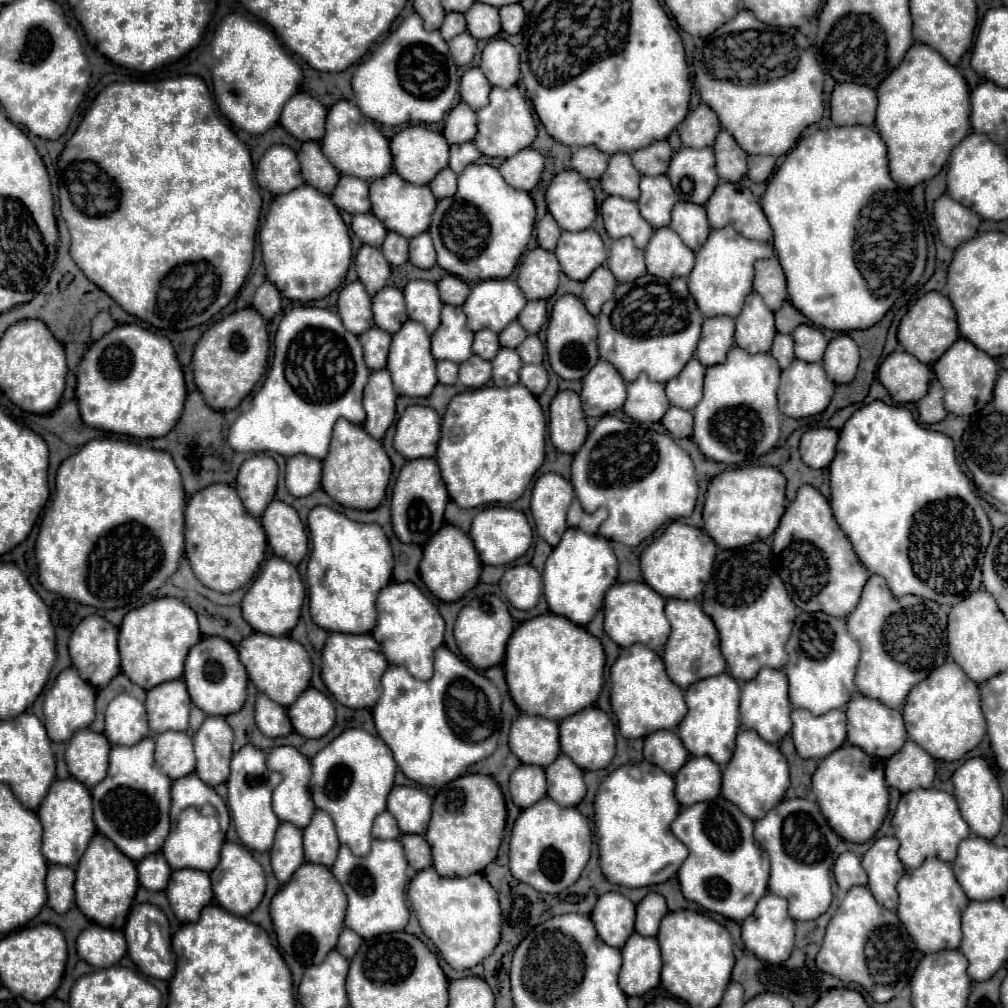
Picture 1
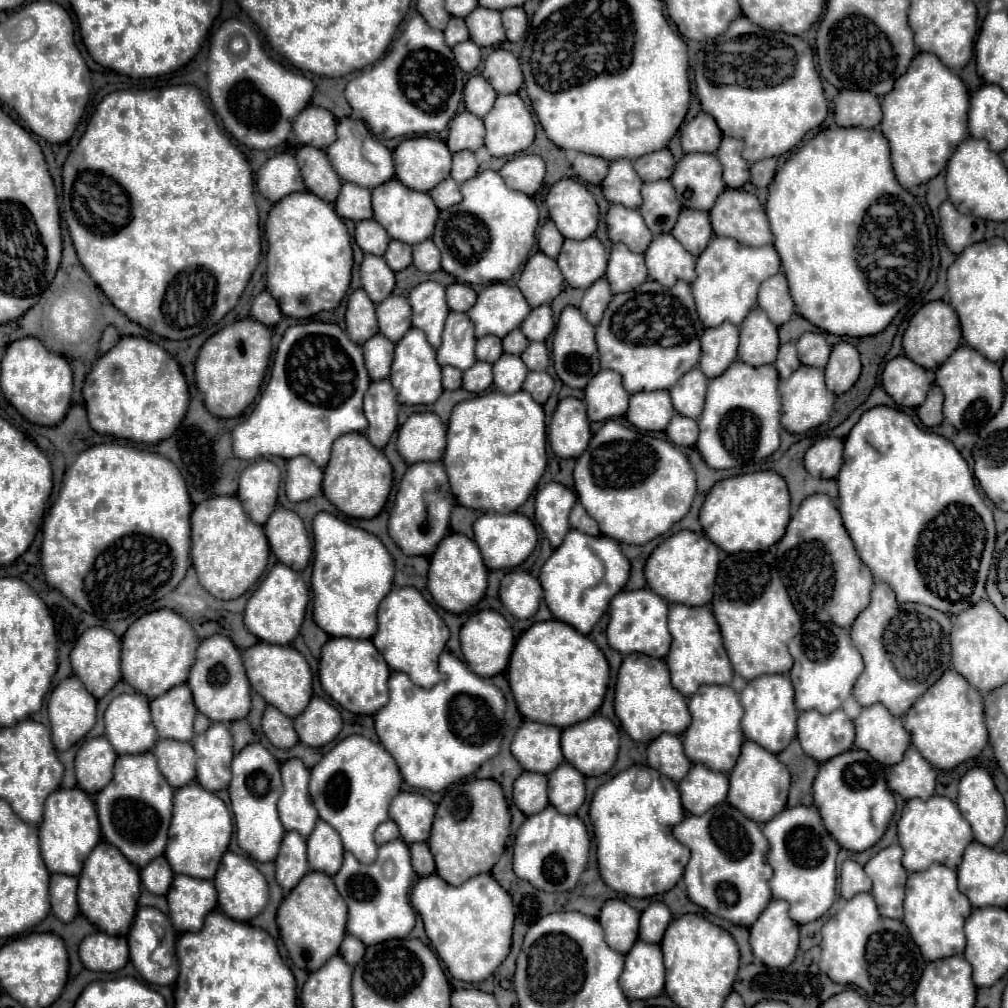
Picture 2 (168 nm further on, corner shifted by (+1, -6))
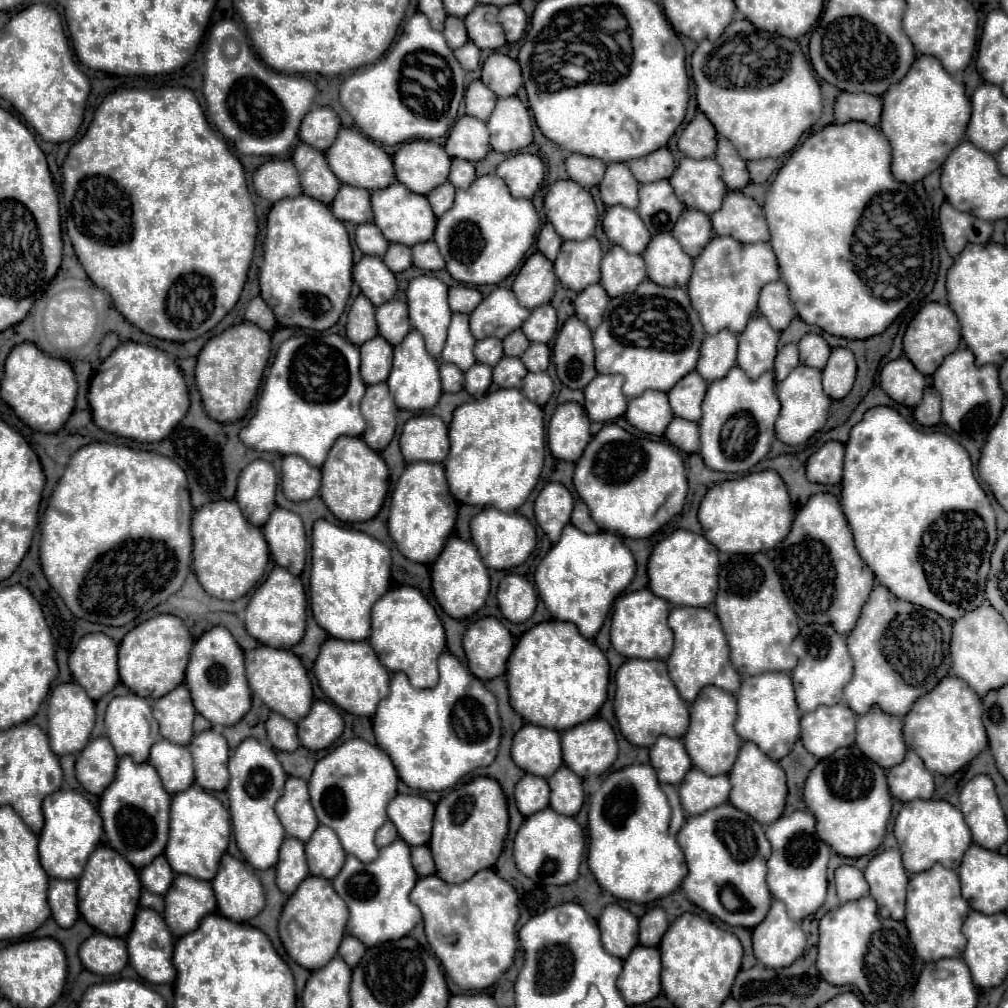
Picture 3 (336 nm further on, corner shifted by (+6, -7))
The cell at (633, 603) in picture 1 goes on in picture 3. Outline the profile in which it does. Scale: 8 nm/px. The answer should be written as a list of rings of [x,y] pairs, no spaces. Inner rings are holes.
[[[647,588],[619,596],[615,600],[611,618],[613,648],[625,658],[667,660],[673,650],[673,630],[667,626],[667,616],[669,616],[669,604]]]

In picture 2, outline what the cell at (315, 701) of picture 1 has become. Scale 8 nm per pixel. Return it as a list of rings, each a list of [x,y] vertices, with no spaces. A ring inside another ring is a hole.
[[[312,697],[304,713],[294,717],[294,729],[304,745],[322,747],[338,735],[342,729],[342,717],[336,707],[320,697]]]

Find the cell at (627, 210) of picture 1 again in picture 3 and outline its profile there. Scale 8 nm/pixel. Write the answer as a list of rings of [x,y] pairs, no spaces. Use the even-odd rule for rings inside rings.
[[[611,206],[603,218],[603,230],[607,238],[631,254],[643,254],[651,234],[645,230],[639,214],[625,206]]]

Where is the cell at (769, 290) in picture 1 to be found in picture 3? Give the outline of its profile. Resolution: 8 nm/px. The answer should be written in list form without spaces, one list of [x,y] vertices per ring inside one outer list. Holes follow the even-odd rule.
[[[781,280],[763,286],[759,296],[759,312],[769,320],[769,324],[777,332],[783,332],[789,326],[789,322],[795,318],[787,286]]]

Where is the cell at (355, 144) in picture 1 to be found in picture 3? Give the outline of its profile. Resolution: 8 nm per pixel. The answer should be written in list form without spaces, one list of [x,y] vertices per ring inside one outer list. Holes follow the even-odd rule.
[[[343,128],[337,136],[337,142],[333,142],[333,146],[325,152],[325,156],[333,174],[337,174],[337,178],[343,184],[367,188],[367,190],[379,190],[395,180],[391,156],[385,154],[377,144],[373,144],[369,138],[365,138],[361,132],[353,128]]]

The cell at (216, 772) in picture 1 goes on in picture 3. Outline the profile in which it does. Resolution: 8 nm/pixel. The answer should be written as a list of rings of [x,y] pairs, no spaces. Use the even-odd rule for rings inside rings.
[[[217,730],[195,734],[191,740],[191,754],[195,764],[195,782],[205,790],[225,790],[229,784],[229,746],[223,734]]]

